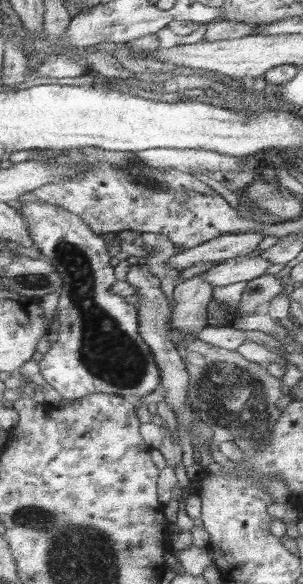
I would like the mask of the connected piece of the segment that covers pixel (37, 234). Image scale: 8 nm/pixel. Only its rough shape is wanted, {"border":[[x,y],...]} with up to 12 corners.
{"border":[[26,192],[30,237],[65,278],[39,361],[62,396],[161,390],[106,241]]}

